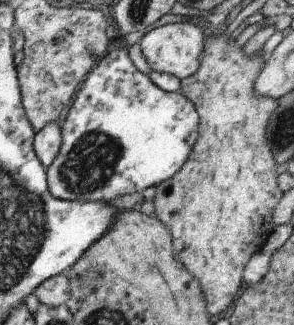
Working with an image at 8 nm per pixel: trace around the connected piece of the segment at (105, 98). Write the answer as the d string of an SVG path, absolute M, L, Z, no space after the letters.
M119 38L115 40L115 45L110 49L109 55L102 59L98 66L93 68L89 79L86 79L85 87L78 92L74 106L62 119L62 146L57 154L56 160L48 167L48 182L53 195L59 199L70 202L94 202L99 200L110 200L115 197L123 197L125 194L141 193L149 187L162 184L171 179L187 163L189 156L193 153L196 141L200 134L200 113L196 105L182 92L168 92L162 90L148 75L143 75L139 69L135 68L135 63L129 57L128 49L121 48Z

